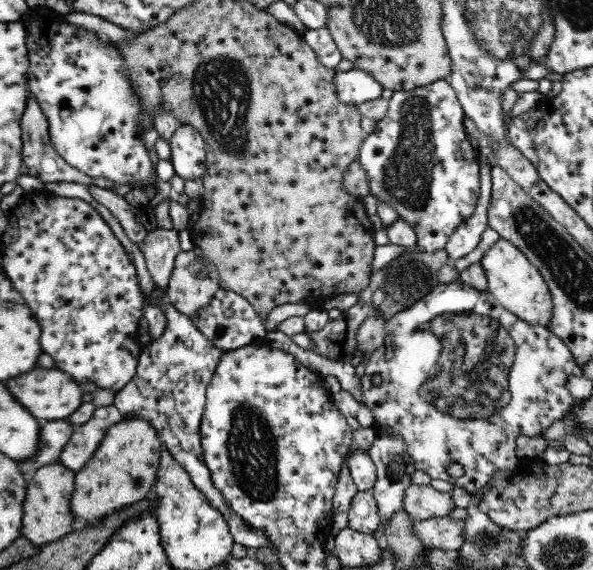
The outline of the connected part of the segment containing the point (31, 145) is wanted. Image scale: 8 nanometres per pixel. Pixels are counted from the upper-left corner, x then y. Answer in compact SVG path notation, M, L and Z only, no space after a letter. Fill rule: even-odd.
M31 93L26 100L26 109L20 120L22 126L22 159L25 166L29 168L28 174L36 176L42 182L77 182L77 184L94 184L104 189L117 188L117 183L103 177L91 177L85 172L72 167L65 159L55 150L51 144L49 136L49 121L47 116L41 111L37 97Z

